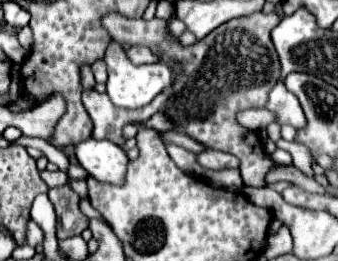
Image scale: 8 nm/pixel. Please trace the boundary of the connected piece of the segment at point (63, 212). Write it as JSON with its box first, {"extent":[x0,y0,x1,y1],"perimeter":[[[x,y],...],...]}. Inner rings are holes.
{"extent":[48,185,90,239],"perimeter":[[[68,185],[60,189],[50,189],[48,195],[56,209],[56,237],[68,239],[68,237],[80,235],[90,221],[78,207],[78,201],[80,201],[78,195]]]}

